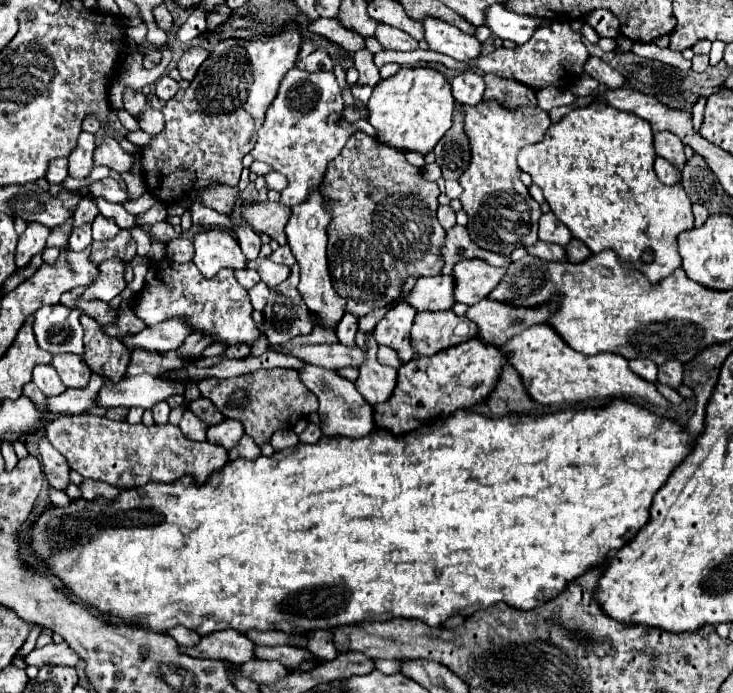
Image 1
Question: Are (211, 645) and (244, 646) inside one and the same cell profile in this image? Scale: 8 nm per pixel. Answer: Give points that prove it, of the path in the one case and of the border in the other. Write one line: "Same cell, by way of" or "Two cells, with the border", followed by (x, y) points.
Same cell, by way of (229, 638)

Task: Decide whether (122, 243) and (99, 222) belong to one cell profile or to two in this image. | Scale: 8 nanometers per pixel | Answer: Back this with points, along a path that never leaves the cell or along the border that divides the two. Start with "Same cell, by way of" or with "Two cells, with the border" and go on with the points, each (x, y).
Two cells, with the border (92, 241), (110, 240), (120, 232), (120, 229)

